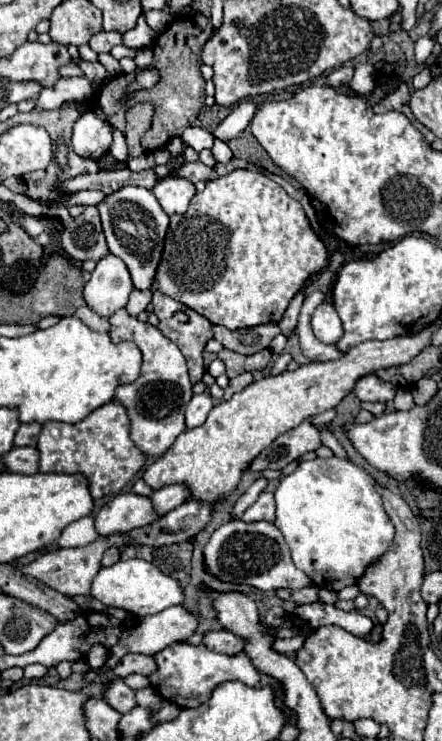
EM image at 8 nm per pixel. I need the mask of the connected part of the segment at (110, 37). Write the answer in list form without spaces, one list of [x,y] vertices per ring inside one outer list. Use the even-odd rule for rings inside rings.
[[[98,32],[90,38],[90,48],[96,52],[96,54],[102,54],[102,52],[110,52],[114,46],[122,44],[122,34],[120,32]]]

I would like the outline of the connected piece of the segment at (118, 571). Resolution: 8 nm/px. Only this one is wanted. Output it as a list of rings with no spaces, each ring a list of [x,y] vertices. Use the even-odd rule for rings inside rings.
[[[118,560],[112,566],[100,568],[92,582],[92,598],[100,600],[108,608],[124,608],[138,618],[158,614],[168,606],[184,602],[184,592],[172,576],[166,576],[154,564],[146,560]]]

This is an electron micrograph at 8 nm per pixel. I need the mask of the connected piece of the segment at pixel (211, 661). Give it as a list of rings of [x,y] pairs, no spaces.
[[[176,642],[164,648],[162,652],[158,652],[154,658],[158,662],[158,672],[150,676],[152,688],[164,700],[174,702],[182,708],[198,708],[198,704],[204,704],[210,698],[210,692],[218,684],[228,682],[228,680],[238,680],[250,688],[254,688],[260,682],[258,670],[252,666],[250,658],[244,652],[228,656],[228,654],[218,654],[218,652],[208,650],[204,644],[190,646],[186,642]]]

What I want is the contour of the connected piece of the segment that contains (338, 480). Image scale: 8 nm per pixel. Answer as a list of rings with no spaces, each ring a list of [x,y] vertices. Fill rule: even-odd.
[[[344,458],[300,462],[292,474],[280,478],[274,500],[274,524],[284,534],[292,560],[318,588],[326,586],[340,592],[356,584],[366,568],[380,560],[392,544],[394,526],[384,512],[374,478]]]

